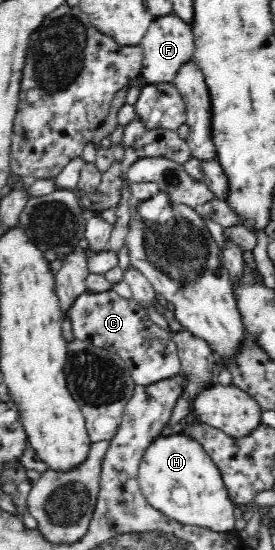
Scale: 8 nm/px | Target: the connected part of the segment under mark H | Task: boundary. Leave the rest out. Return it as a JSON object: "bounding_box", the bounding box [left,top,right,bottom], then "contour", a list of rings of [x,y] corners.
{"bounding_box":[137,432,236,532],"contour":[[[179,432],[159,437],[145,450],[137,478],[147,502],[169,520],[215,532],[235,531],[236,504],[229,496],[217,465],[192,438]]]}

